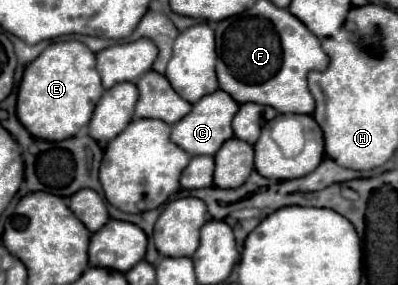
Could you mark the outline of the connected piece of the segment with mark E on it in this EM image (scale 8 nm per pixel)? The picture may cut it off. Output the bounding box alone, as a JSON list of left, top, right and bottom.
[17,41,103,141]

